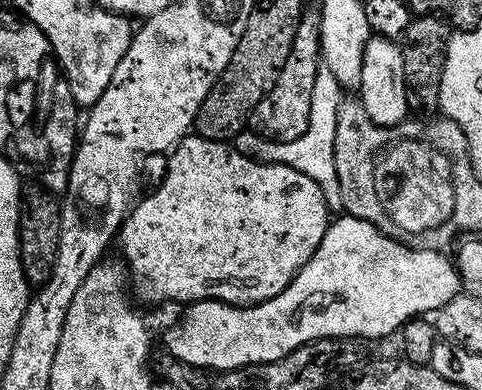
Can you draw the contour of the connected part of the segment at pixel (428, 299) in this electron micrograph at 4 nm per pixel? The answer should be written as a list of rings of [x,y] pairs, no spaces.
[[[345,215],[346,217],[334,216],[330,220],[329,226],[325,229],[323,239],[319,243],[319,247],[311,255],[311,259],[306,263],[300,271],[298,271],[291,279],[291,283],[279,295],[275,295],[271,299],[261,301],[257,305],[247,305],[238,307],[229,305],[225,301],[195,301],[184,306],[185,314],[170,327],[165,333],[165,349],[169,352],[168,356],[174,361],[182,361],[188,365],[193,365],[196,369],[208,369],[210,371],[220,371],[223,369],[242,369],[248,365],[258,365],[259,363],[271,363],[275,359],[283,359],[291,351],[295,351],[299,347],[303,347],[312,341],[319,339],[327,339],[328,337],[352,337],[354,339],[362,339],[361,337],[389,337],[398,332],[402,325],[413,320],[415,317],[422,315],[436,314],[449,301],[452,301],[458,293],[462,292],[463,286],[461,277],[457,273],[457,266],[452,260],[449,261],[441,253],[436,253],[433,249],[408,249],[405,245],[400,245],[393,237],[388,237],[385,233],[380,233],[372,220],[364,217],[355,217]]]

